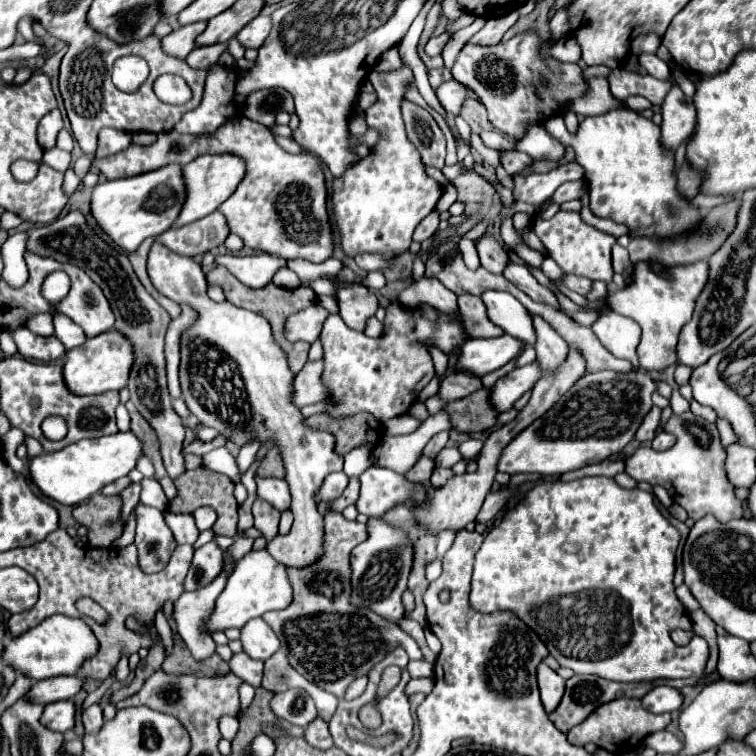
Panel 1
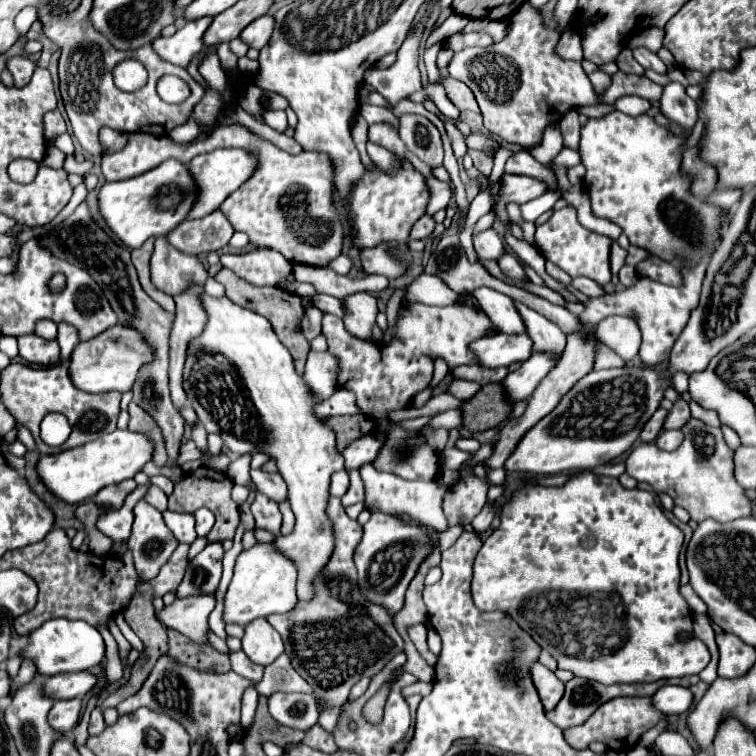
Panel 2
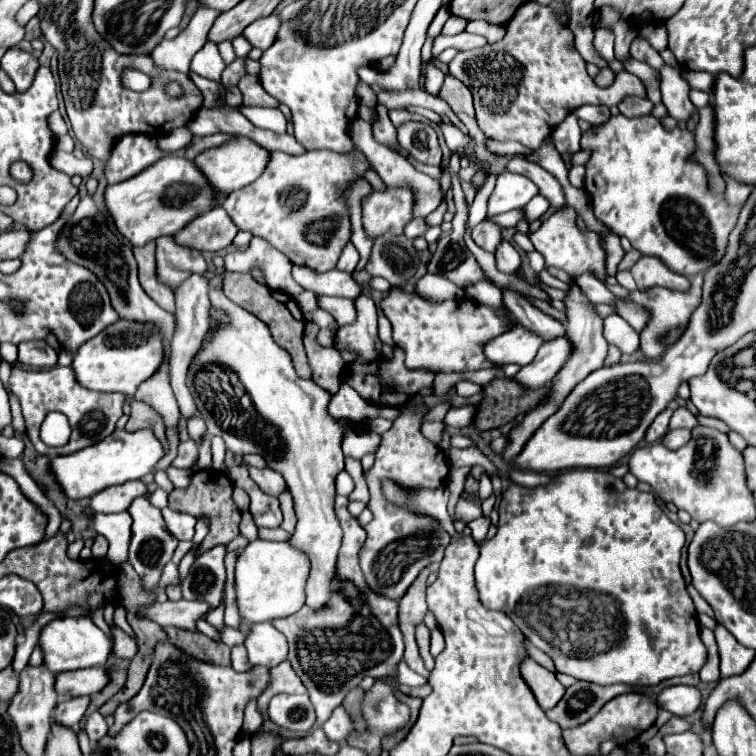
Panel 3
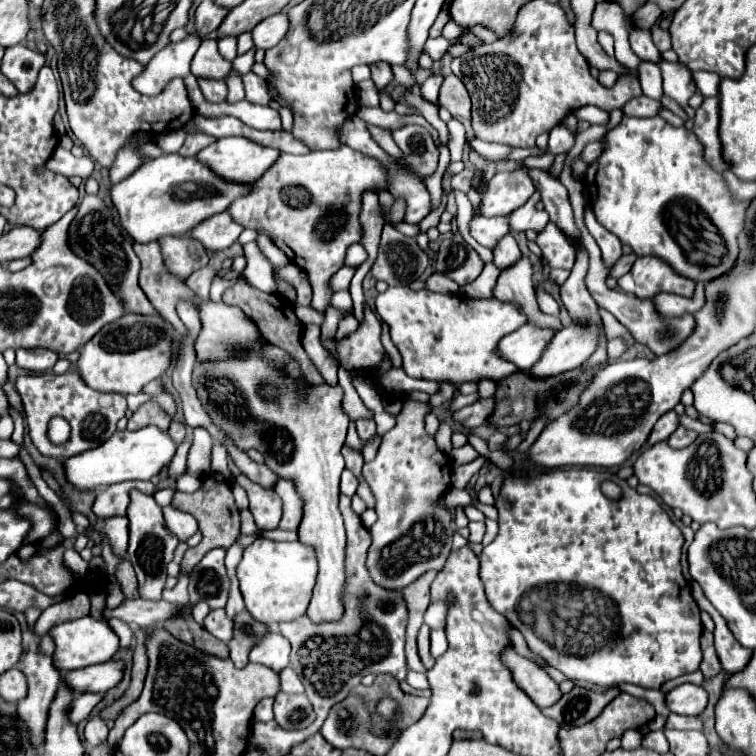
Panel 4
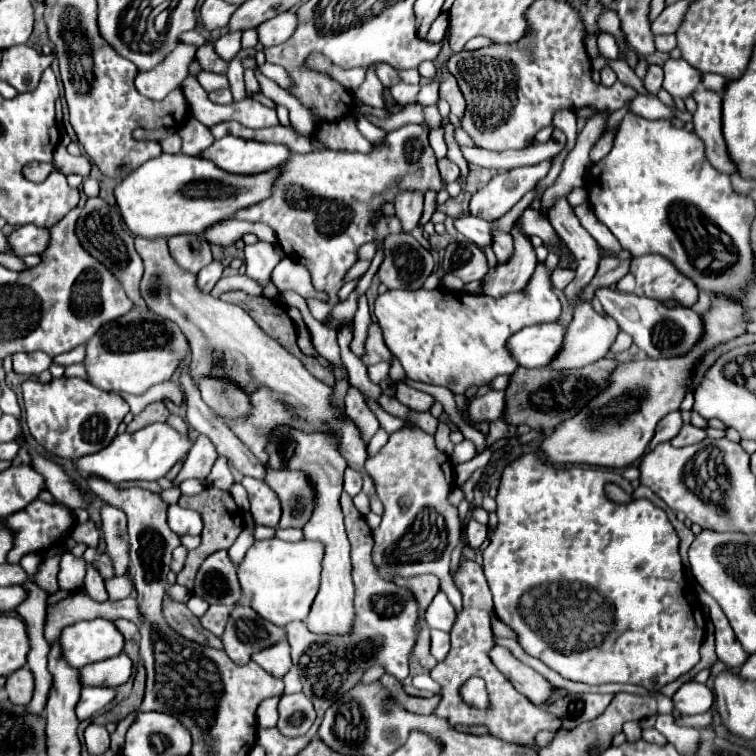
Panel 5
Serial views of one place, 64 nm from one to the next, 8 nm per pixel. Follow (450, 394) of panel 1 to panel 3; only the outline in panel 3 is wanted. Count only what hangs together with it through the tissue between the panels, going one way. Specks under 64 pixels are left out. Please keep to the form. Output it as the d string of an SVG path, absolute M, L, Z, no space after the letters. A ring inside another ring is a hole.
M458 382L454 390L456 390L458 396L472 396L472 394L482 392L482 386L478 386L478 384L474 384L474 382Z

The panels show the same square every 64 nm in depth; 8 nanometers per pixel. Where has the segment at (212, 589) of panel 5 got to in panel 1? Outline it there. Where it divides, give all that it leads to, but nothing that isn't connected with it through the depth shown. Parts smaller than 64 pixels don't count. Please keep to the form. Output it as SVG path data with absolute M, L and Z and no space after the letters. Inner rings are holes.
M208 542L206 546L194 552L194 560L188 570L184 588L186 590L202 588L210 584L220 574L220 570L222 570L222 550L218 548L216 542Z

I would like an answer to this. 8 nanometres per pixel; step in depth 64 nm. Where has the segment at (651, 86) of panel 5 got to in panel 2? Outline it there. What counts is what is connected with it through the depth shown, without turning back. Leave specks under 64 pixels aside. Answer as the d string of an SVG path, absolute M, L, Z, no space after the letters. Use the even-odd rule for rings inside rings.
M628 47L622 50L616 62L619 70L623 72L638 74L640 76L642 76L645 72L645 69L638 64L633 56L632 50L630 50Z

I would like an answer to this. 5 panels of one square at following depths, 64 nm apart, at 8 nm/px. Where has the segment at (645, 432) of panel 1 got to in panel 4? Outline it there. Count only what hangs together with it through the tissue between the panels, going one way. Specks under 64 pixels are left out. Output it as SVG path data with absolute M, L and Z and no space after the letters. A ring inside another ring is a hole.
M670 410L664 416L660 416L660 420L654 424L654 428L652 428L650 436L648 436L648 445L652 446L656 442L666 440L676 428L678 428L678 414L674 410Z

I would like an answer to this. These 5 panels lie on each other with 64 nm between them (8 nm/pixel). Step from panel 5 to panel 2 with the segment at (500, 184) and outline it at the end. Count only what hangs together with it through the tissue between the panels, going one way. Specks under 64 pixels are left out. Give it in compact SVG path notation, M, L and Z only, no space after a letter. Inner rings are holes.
M504 174L502 196L496 198L496 208L498 208L498 214L503 215L504 220L501 222L505 224L507 231L511 231L511 227L506 208L504 210L504 204L506 202L524 204L524 202L530 202L530 200L542 196L542 194L546 194L546 186L544 184L528 184L528 178L526 176L510 176L510 174Z

